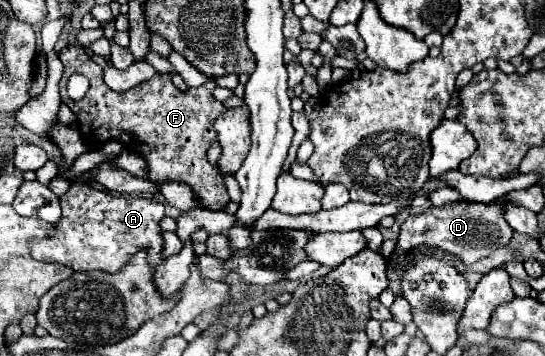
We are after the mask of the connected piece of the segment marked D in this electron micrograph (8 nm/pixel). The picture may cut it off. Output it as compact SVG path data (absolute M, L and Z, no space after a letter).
M459 202L453 206L427 208L417 216L409 216L401 226L399 248L411 250L417 244L435 244L441 246L455 256L459 256L467 264L475 264L477 260L489 256L495 248L509 244L515 232L505 222L505 216L497 204L477 204L477 202Z

